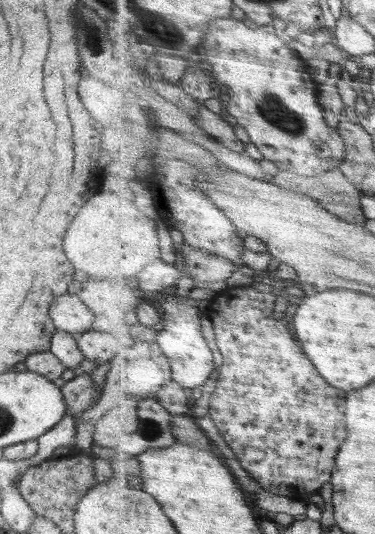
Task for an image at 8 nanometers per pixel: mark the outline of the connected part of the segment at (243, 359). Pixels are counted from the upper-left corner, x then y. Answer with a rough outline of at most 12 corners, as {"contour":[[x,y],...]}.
{"contour":[[227,286],[205,310],[226,357],[210,417],[264,489],[332,479],[348,393]]}

